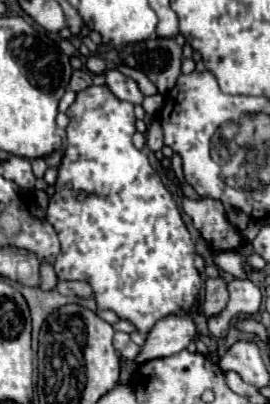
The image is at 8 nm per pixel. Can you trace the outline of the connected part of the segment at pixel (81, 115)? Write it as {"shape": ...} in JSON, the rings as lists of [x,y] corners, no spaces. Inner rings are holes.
{"shape":[[[106,85],[102,87],[88,87],[80,93],[76,93],[76,101],[68,107],[66,111],[70,123],[66,127],[66,149],[64,149],[64,157],[62,157],[62,163],[58,167],[58,179],[56,179],[56,193],[52,195],[50,203],[48,203],[48,209],[46,209],[46,215],[48,215],[48,223],[56,229],[58,233],[58,239],[60,239],[60,253],[56,257],[56,263],[54,263],[54,269],[56,269],[56,275],[58,279],[78,279],[78,281],[86,281],[92,291],[94,291],[94,297],[96,297],[96,305],[98,309],[110,309],[114,311],[118,317],[126,317],[140,333],[148,333],[156,321],[168,317],[168,315],[184,315],[192,309],[194,301],[196,301],[196,295],[202,287],[200,283],[200,273],[196,271],[194,267],[194,245],[192,245],[192,239],[190,239],[190,233],[180,217],[180,211],[176,207],[176,203],[172,201],[172,195],[168,193],[168,189],[162,185],[160,177],[156,175],[156,171],[152,169],[148,157],[138,151],[134,145],[132,145],[132,135],[134,135],[134,107],[128,103],[128,101],[120,101]]]}

